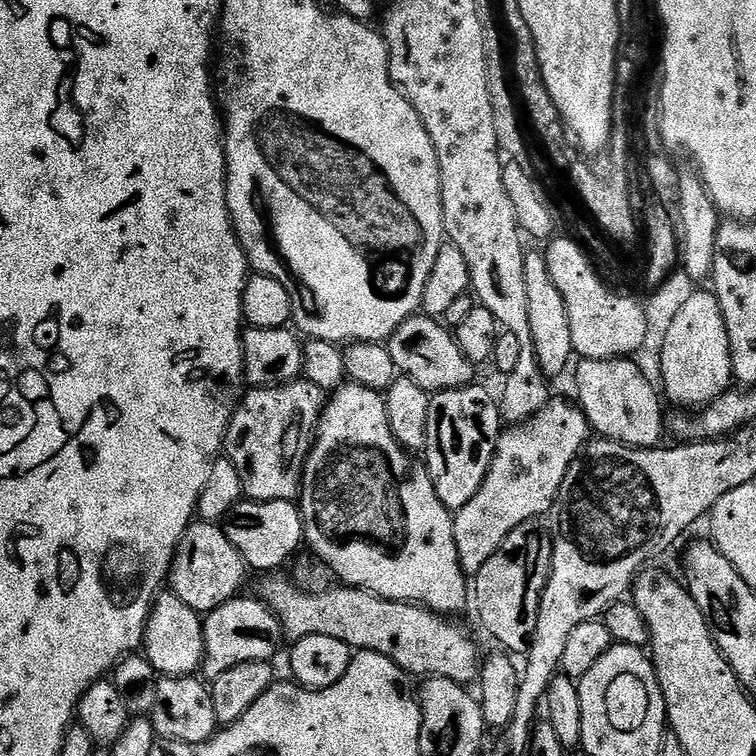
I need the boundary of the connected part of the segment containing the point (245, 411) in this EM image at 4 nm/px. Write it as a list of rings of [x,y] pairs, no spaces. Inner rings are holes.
[[[307,378],[293,380],[291,384],[280,384],[277,388],[249,387],[247,391],[245,391],[240,405],[236,407],[236,413],[232,416],[232,420],[228,424],[228,433],[226,433],[224,436],[223,451],[226,453],[226,459],[228,459],[230,462],[234,462],[234,470],[238,470],[238,478],[242,478],[242,486],[244,487],[244,494],[247,499],[270,502],[271,500],[295,501],[297,497],[299,497],[302,487],[301,481],[299,479],[288,480],[288,467],[290,467],[292,464],[292,468],[294,471],[296,471],[296,474],[303,473],[306,450],[311,449],[312,447],[316,425],[319,421],[320,413],[324,411],[325,403],[326,393],[318,386],[314,386],[314,382],[310,382],[307,380]]]

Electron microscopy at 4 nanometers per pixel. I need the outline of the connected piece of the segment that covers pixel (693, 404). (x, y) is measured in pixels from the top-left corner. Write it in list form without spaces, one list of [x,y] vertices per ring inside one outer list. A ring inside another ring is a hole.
[[[696,290],[690,302],[675,315],[662,346],[662,392],[680,410],[703,410],[733,387],[732,355],[720,301],[711,291]]]

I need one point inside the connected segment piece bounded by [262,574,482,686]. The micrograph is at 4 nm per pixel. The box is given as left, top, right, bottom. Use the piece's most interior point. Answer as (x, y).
(422, 643)

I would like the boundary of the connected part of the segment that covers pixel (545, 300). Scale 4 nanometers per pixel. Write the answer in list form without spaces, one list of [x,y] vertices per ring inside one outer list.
[[[525,251],[524,273],[526,274],[526,300],[530,306],[530,332],[538,366],[544,371],[545,376],[555,378],[567,370],[568,363],[570,368],[574,360],[566,302],[562,302],[562,294],[558,294],[558,286],[554,286],[554,278],[550,278],[550,266],[546,266],[543,251]]]

